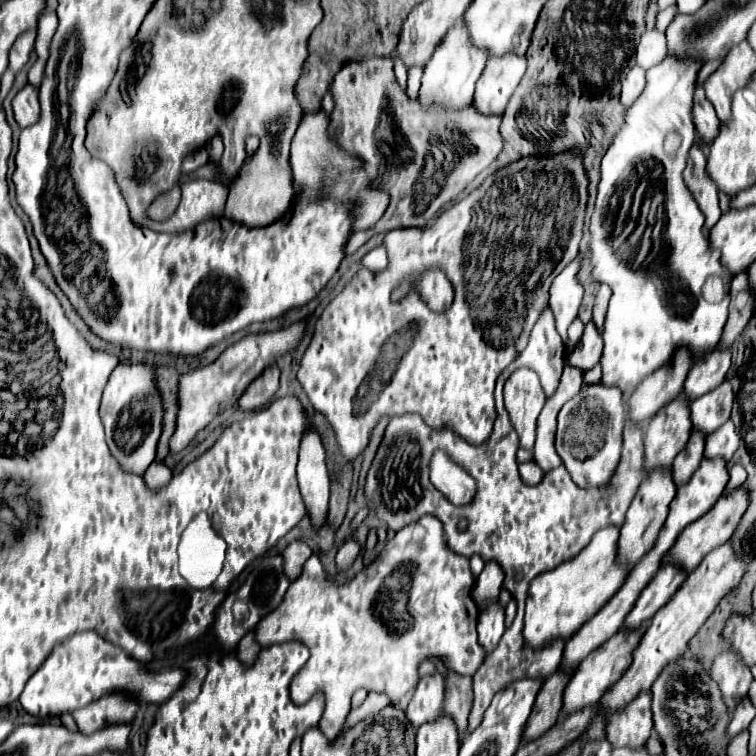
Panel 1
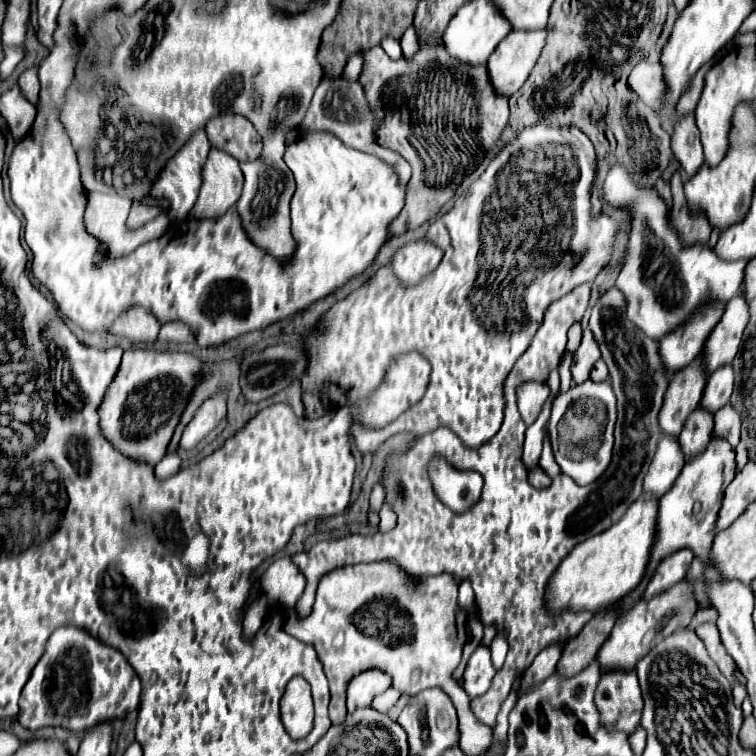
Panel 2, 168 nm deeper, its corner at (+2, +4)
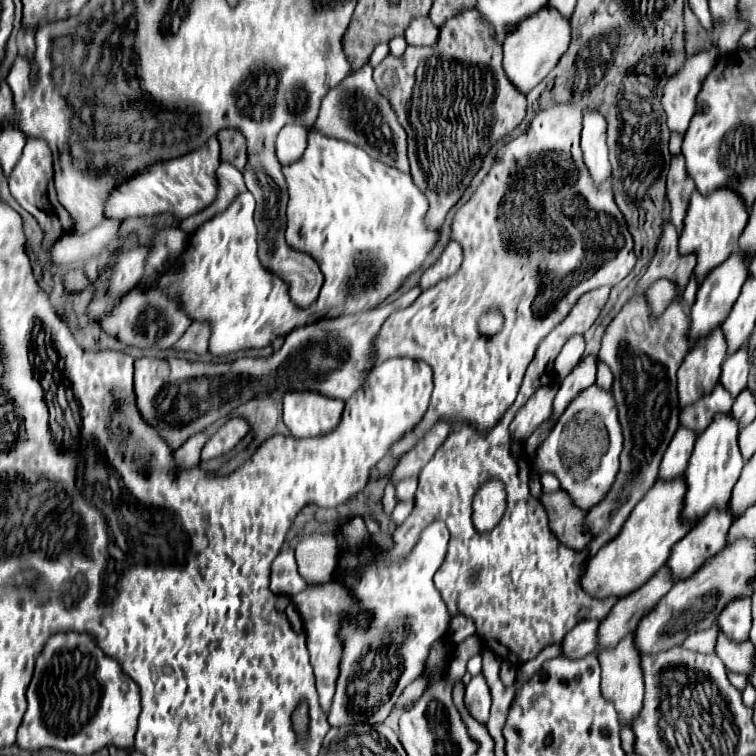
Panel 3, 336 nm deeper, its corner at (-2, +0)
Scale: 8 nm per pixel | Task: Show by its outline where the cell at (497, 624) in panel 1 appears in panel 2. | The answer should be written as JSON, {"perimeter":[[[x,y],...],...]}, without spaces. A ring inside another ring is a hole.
{"perimeter":[[[479,646],[469,658],[463,674],[463,688],[469,694],[469,698],[483,696],[489,690],[493,676],[495,676],[495,668],[491,664],[491,652],[489,648]]]}

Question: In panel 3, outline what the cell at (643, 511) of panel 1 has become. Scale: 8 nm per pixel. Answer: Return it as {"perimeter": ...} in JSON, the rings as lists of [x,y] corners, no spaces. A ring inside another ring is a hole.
{"perimeter":[[[679,426],[671,444],[667,446],[661,466],[659,466],[659,480],[673,480],[683,476],[689,456],[693,452],[693,444],[697,440],[697,434],[693,430],[687,430],[685,426]]]}

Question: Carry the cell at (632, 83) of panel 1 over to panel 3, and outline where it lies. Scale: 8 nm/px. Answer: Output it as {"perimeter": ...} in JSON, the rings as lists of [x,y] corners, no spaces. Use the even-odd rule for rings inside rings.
{"perimeter":[[[717,48],[703,50],[687,62],[687,68],[683,68],[681,72],[675,72],[673,76],[667,76],[663,94],[661,94],[661,106],[667,116],[669,130],[675,130],[675,132],[687,130],[689,120],[693,118],[697,108],[695,98],[701,90],[701,82],[715,66],[717,54],[719,54]]]}

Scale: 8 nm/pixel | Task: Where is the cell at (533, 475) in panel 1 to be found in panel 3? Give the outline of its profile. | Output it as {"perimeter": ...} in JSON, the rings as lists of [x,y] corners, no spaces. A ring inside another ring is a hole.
{"perimeter":[[[559,490],[557,494],[543,492],[541,502],[545,504],[545,510],[551,522],[551,530],[557,532],[557,538],[563,544],[573,546],[575,550],[581,550],[589,542],[587,530],[583,528],[585,512],[573,506],[573,500],[563,490]]]}

